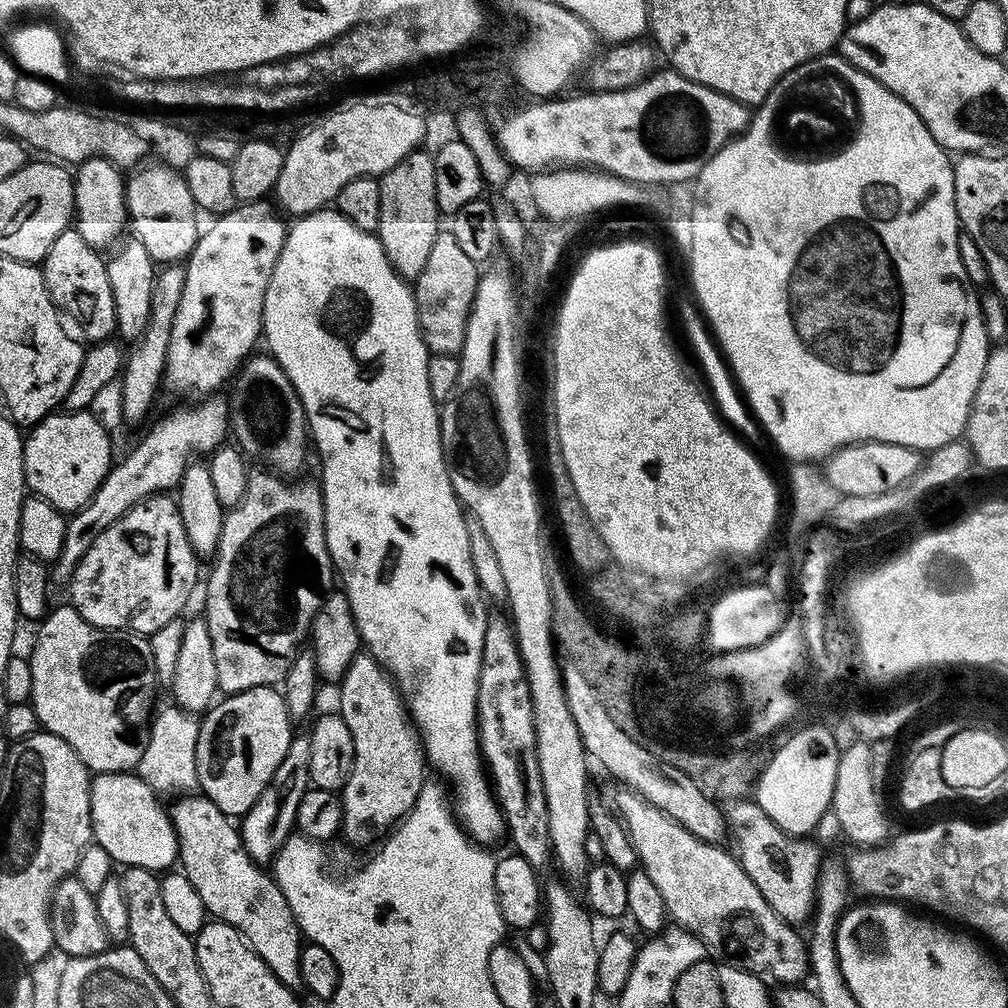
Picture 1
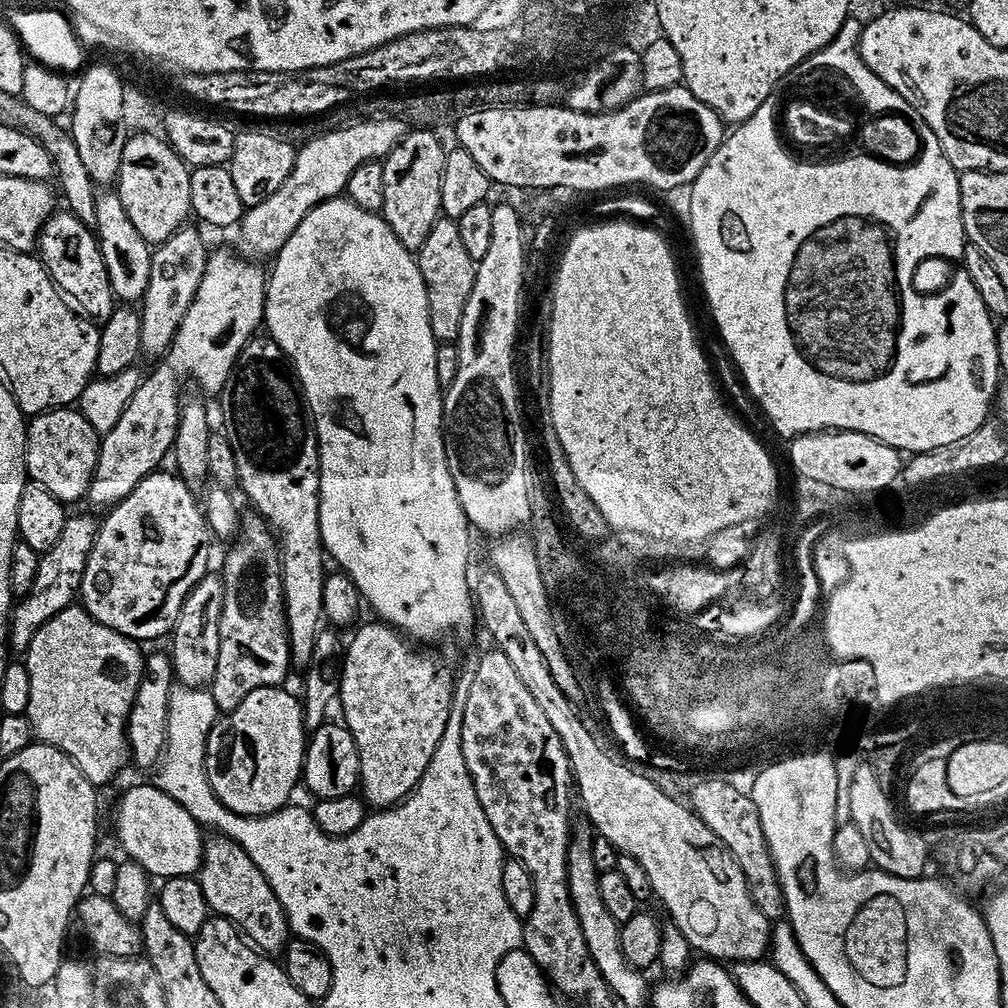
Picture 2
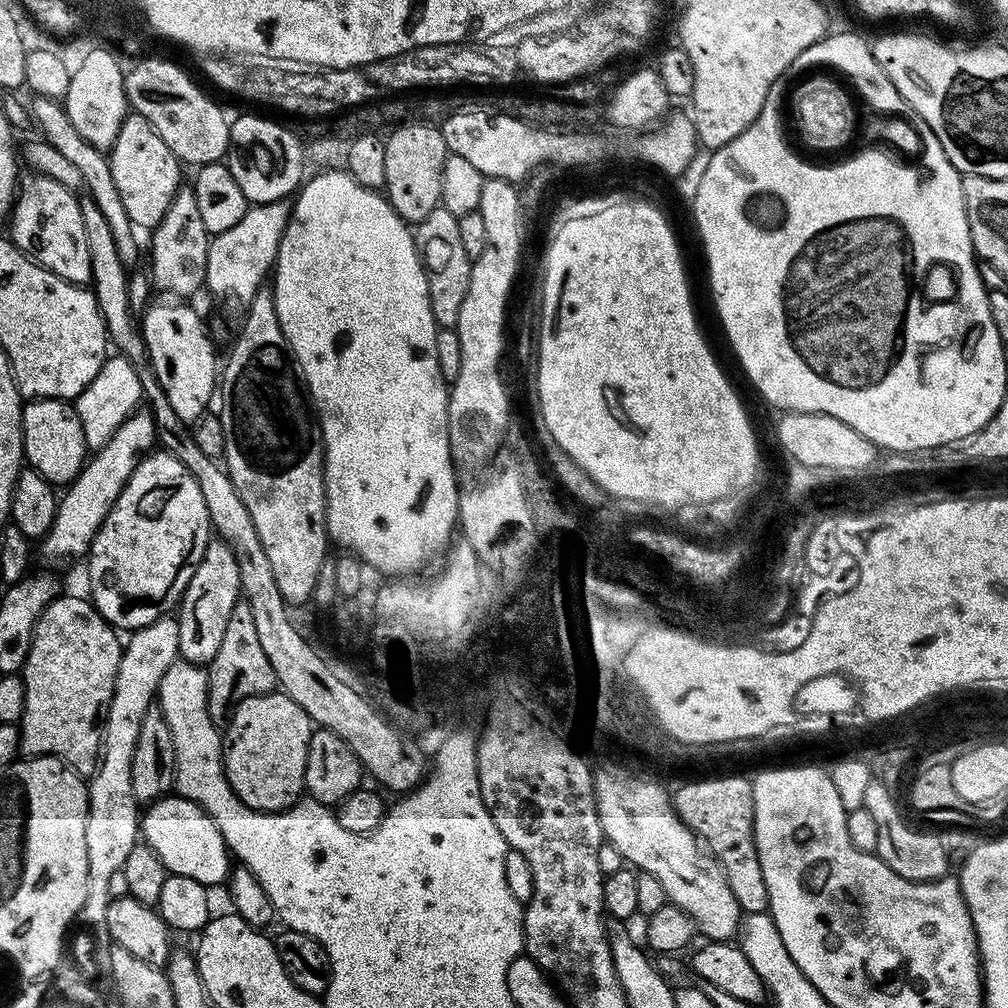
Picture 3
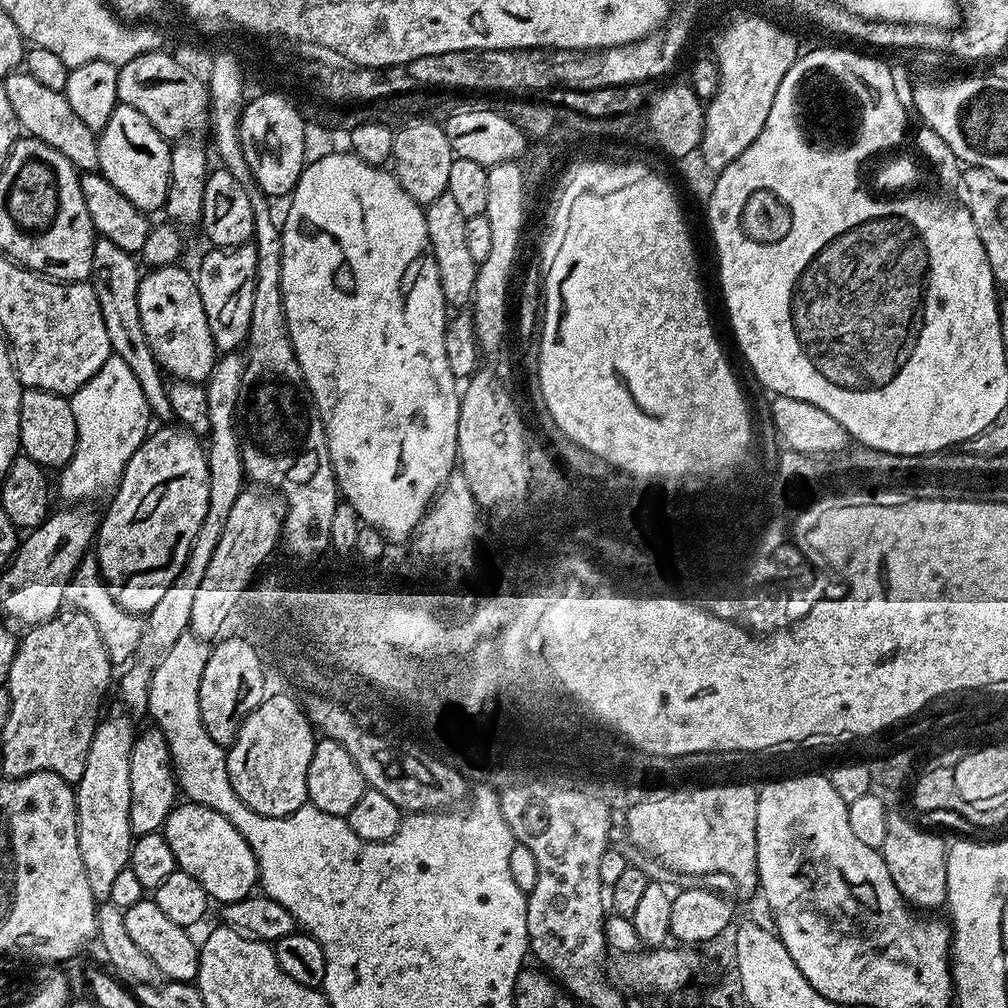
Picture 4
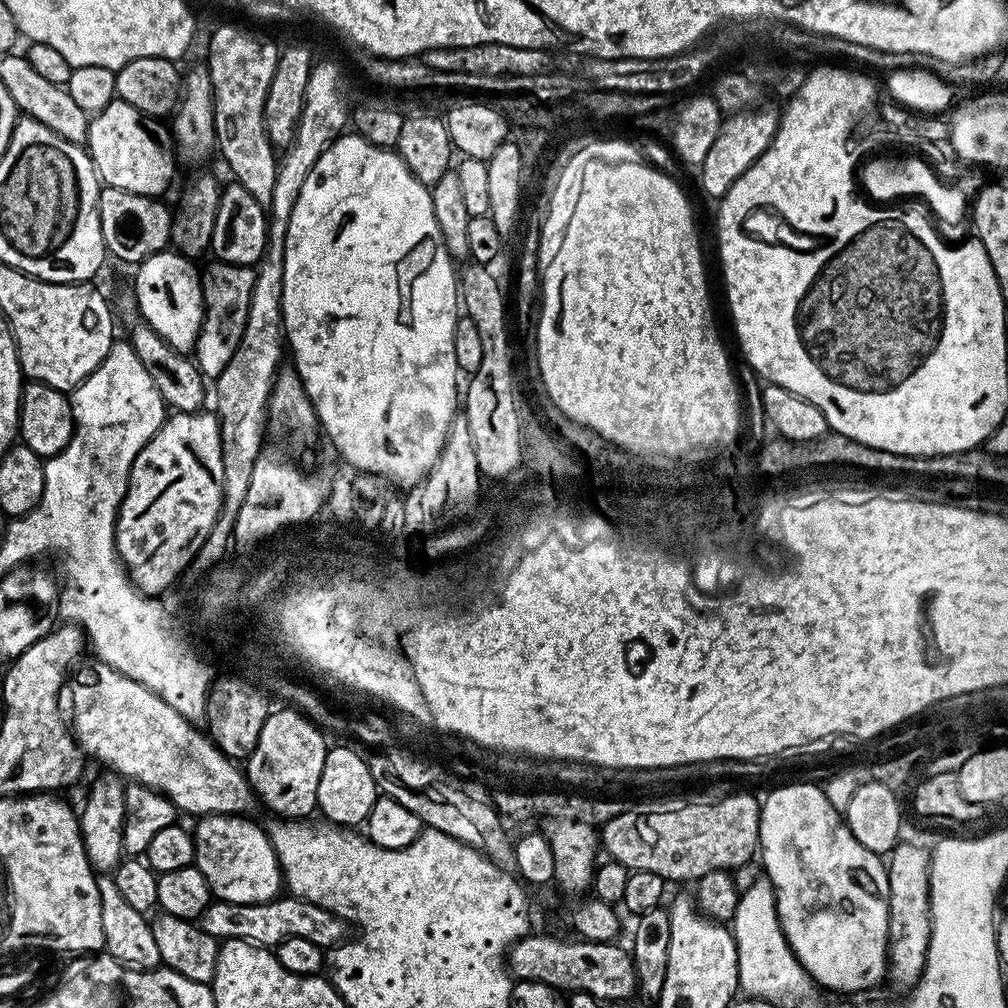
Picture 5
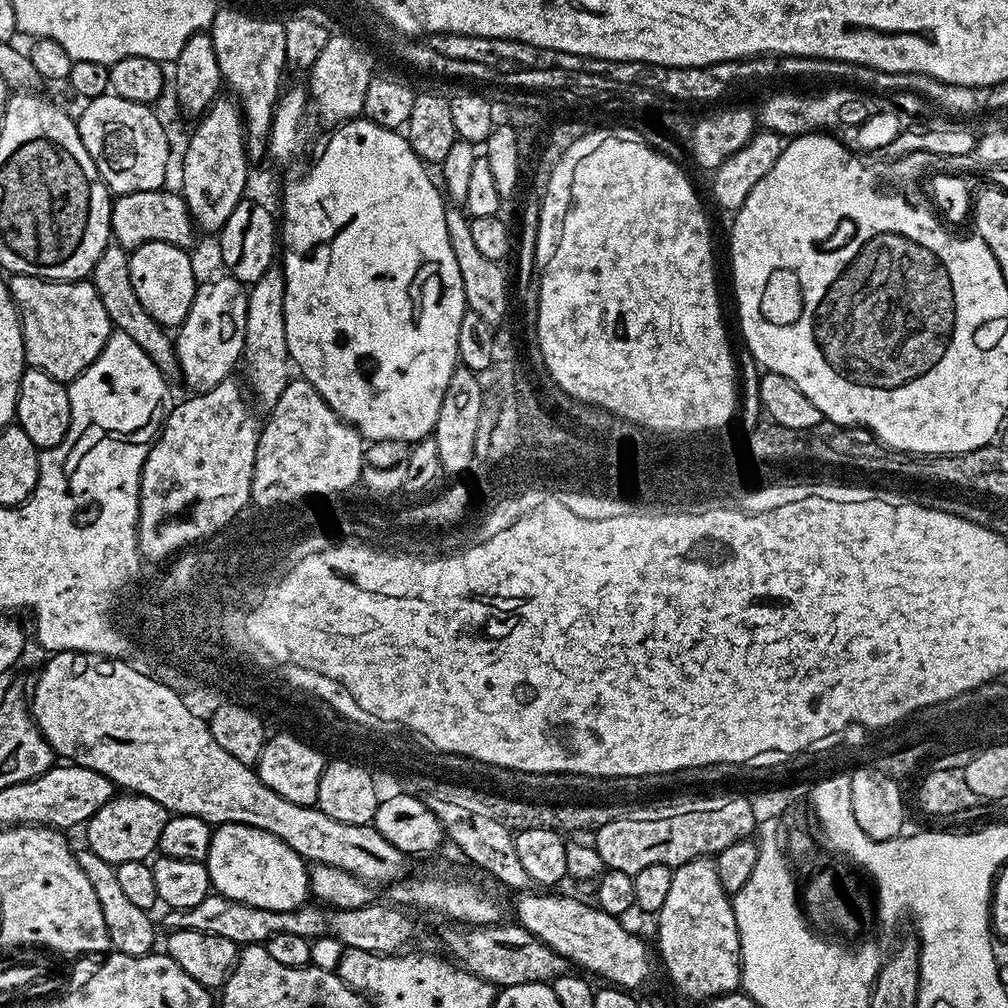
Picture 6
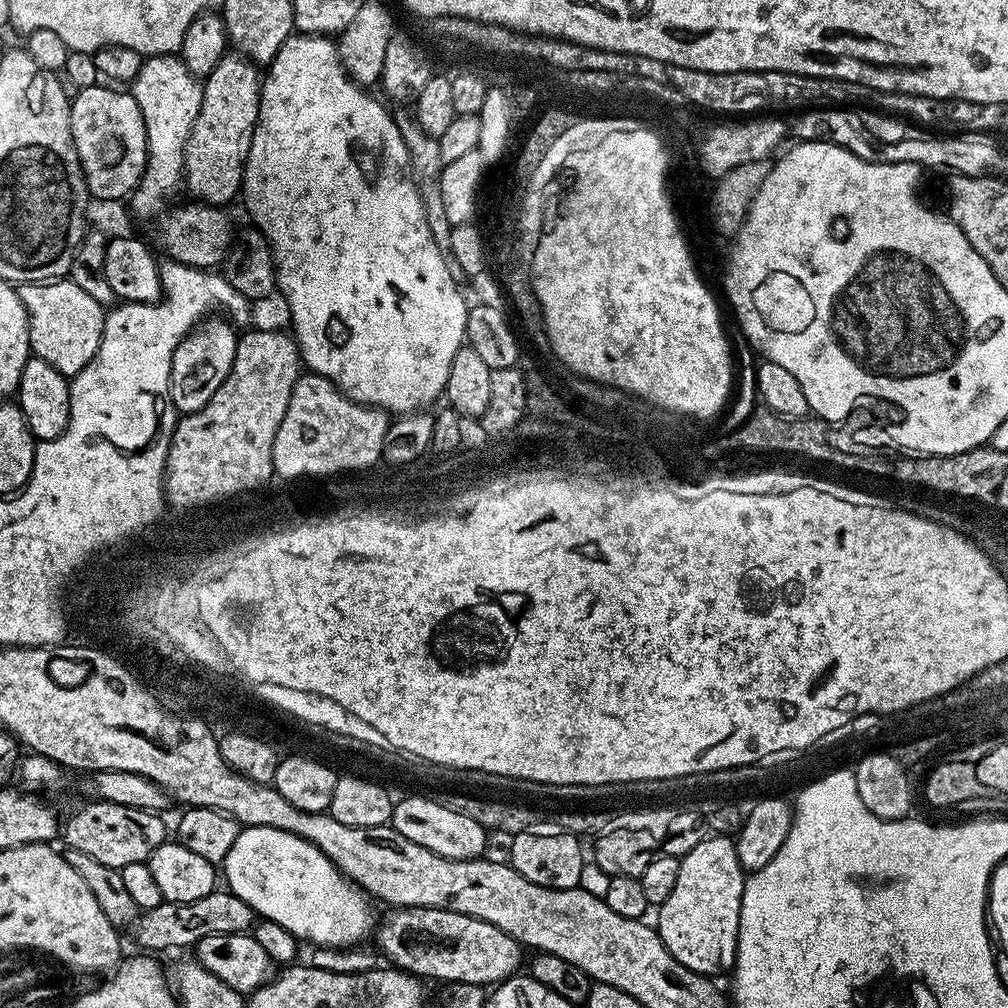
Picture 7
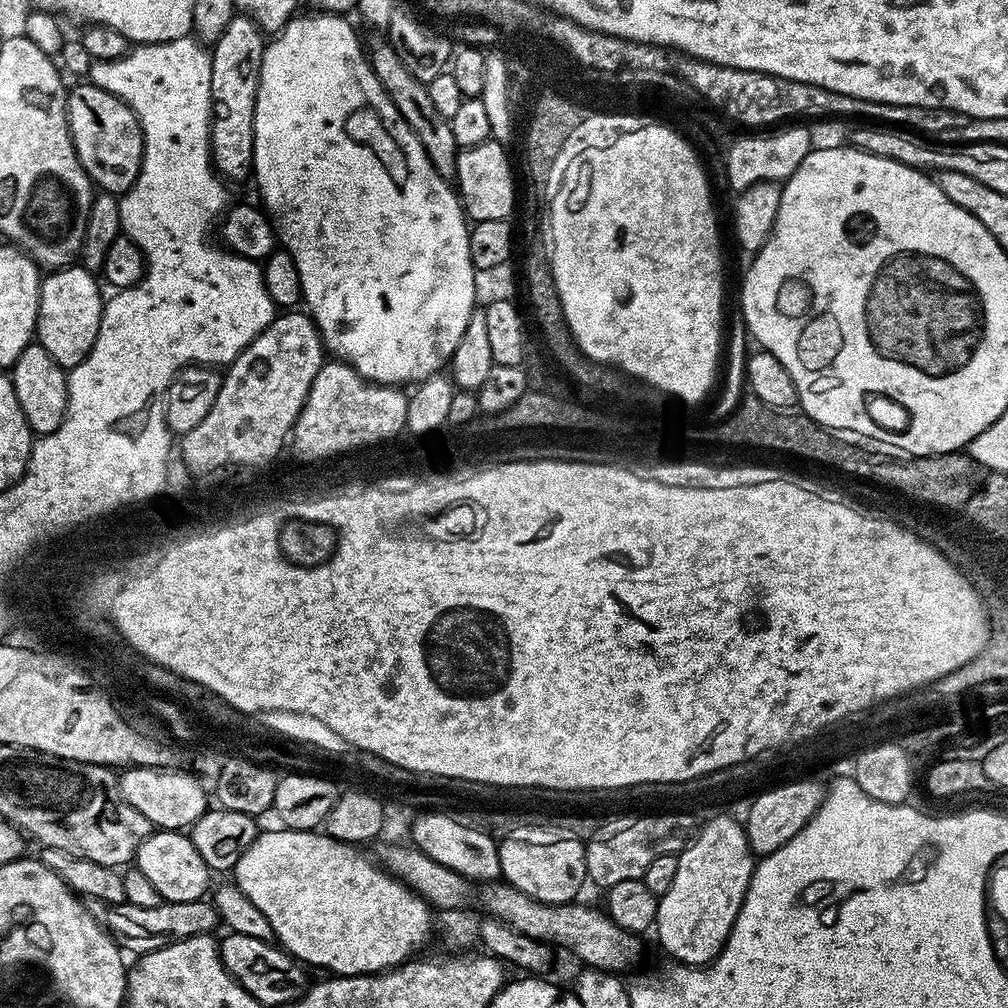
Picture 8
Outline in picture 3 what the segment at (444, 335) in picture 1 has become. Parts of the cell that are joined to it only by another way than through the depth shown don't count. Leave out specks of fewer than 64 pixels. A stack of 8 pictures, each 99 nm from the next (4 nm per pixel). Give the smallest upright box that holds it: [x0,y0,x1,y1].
[415,206,473,326]

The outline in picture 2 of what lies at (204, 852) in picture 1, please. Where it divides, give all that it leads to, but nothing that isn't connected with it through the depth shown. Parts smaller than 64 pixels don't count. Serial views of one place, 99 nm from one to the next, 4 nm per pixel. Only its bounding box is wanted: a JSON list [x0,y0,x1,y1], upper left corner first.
[198,835,290,954]

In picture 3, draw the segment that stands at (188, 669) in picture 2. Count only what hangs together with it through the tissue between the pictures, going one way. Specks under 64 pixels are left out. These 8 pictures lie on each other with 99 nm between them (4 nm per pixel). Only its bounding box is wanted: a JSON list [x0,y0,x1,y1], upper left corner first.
[178,538,241,665]

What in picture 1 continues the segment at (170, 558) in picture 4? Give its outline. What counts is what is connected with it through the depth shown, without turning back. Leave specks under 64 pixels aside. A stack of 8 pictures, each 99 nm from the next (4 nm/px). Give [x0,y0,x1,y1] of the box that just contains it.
[70,494,201,638]

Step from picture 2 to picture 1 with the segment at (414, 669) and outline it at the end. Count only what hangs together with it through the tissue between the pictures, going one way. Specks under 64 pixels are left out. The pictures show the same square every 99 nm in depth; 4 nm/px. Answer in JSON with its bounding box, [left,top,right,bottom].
[338,654,426,845]

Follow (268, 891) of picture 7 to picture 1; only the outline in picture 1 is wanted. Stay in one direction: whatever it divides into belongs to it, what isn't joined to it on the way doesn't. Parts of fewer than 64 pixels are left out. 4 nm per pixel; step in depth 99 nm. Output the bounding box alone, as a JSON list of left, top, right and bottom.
[90,772,178,874]

